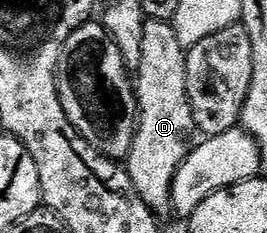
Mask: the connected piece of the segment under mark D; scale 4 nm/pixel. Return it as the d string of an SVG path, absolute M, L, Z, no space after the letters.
M154 18L145 21L142 28L142 60L134 74L134 89L136 92L136 105L138 107L138 121L134 144L130 148L126 159L126 169L138 196L148 205L153 214L163 216L171 215L172 185L178 168L186 160L192 150L194 137L197 133L196 121L192 115L192 105L188 99L188 56L186 48L178 44L178 32L174 32L171 21Z

